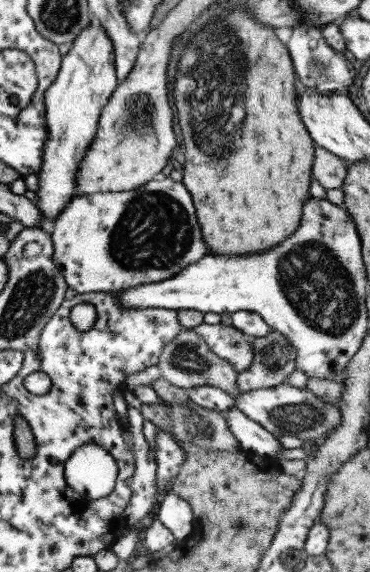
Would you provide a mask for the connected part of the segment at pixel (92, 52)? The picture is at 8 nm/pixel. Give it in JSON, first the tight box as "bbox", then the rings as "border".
{"bbox":[34,17,119,229],"border":[[[95,17],[90,18],[89,25],[73,39],[68,52],[62,56],[59,71],[53,83],[45,89],[43,94],[46,139],[41,153],[41,164],[37,171],[37,190],[34,207],[39,211],[40,229],[49,229],[51,222],[61,214],[67,203],[75,195],[75,179],[86,151],[89,150],[97,132],[97,119],[101,108],[111,97],[113,89],[119,84],[114,72],[114,51],[111,40],[101,29]]]}

